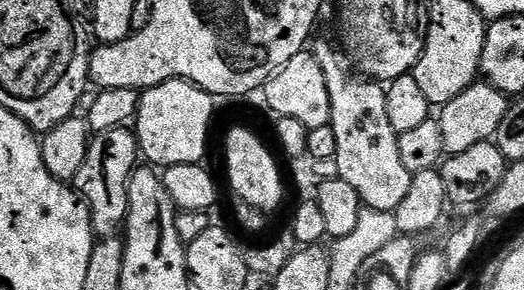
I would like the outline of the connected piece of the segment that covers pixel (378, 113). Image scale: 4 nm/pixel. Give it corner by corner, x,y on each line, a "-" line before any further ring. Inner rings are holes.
320,42
314,47
318,64
322,64
322,76
326,76
326,89
330,91
330,125
337,141
335,173
358,192
367,209
395,212
410,189
413,174
406,172
402,164
398,152
400,135
390,128
385,87
375,80
357,76
345,55
337,47
336,50
328,42

